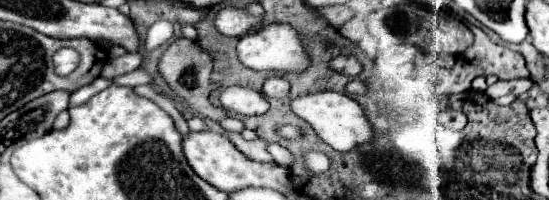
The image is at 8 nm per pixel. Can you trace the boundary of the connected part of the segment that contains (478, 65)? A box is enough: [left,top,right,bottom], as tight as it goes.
[452,25,530,93]

